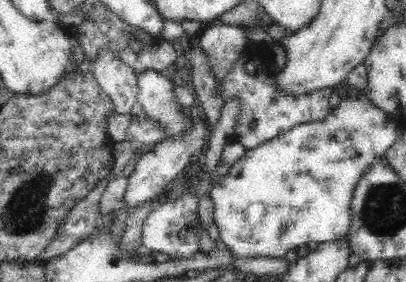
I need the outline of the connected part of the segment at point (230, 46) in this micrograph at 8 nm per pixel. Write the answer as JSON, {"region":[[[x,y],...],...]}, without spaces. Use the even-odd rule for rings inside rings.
{"region":[[[218,21],[203,32],[198,45],[206,51],[215,76],[225,75],[237,53],[241,53],[241,49],[249,45],[251,40],[245,36],[245,32],[250,30],[261,32],[258,26],[248,29]]]}

